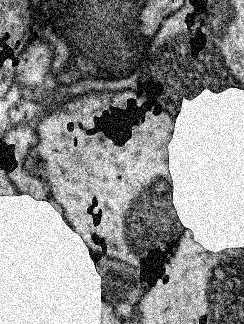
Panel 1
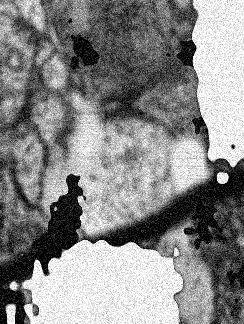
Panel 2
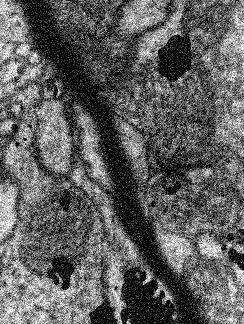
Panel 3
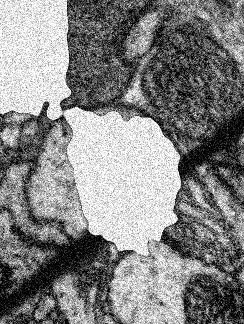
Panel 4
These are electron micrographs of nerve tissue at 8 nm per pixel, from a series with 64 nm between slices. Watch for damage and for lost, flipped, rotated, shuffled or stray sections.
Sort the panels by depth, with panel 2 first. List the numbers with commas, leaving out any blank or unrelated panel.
2, 3, 1, 4

